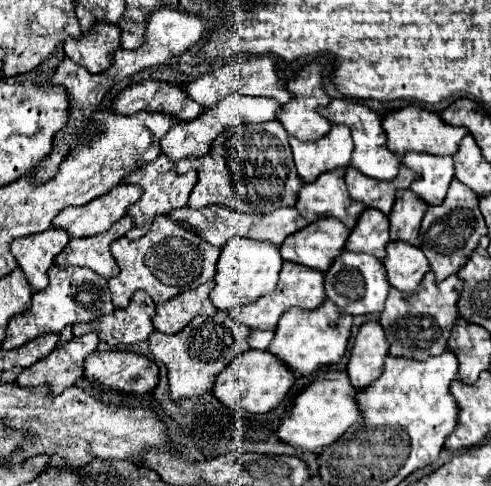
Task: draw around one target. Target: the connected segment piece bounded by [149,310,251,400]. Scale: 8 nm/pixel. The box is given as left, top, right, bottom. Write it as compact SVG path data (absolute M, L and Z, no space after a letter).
M217 310L215 316L195 316L181 332L177 334L161 334L153 332L149 336L149 350L155 358L165 362L167 376L169 376L169 388L171 398L191 398L205 394L213 388L215 376L231 364L231 360L239 358L243 352L247 352L247 338L251 330L245 324L239 324L229 312Z

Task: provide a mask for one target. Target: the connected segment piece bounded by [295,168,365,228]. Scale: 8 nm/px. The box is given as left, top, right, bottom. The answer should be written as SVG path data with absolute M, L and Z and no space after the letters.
M339 168L335 172L323 172L323 176L315 180L315 184L303 184L295 208L299 208L299 214L307 222L333 216L339 218L347 228L353 228L357 218L365 210L365 206L357 200L351 200L347 192L345 168Z

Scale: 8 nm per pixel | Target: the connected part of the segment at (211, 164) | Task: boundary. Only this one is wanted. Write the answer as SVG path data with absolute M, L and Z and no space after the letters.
M227 128L215 138L211 150L205 156L187 156L177 162L177 170L185 174L187 170L197 170L199 180L189 196L191 208L203 208L207 204L223 204L231 208L231 172L227 172Z

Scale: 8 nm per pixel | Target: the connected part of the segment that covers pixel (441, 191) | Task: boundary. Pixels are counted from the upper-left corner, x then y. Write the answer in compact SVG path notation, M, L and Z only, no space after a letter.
M407 152L407 156L403 156L401 162L403 166L419 174L419 178L413 180L411 190L429 206L441 204L447 194L449 182L453 180L453 158L423 156L421 152Z

